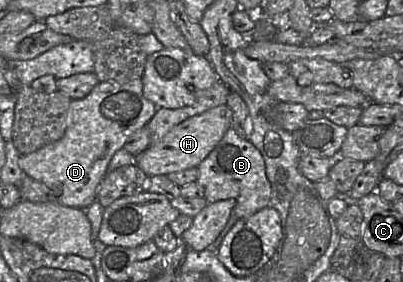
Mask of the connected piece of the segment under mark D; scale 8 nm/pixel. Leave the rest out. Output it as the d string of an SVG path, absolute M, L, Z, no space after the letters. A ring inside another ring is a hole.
M138 78L126 83L99 82L84 98L71 100L64 136L36 152L20 155L19 167L26 175L46 184L52 190L58 203L86 210L97 201L98 188L108 173L108 166L113 155L123 149L127 140L137 130L147 126L155 113L156 106L143 95L142 79Z

